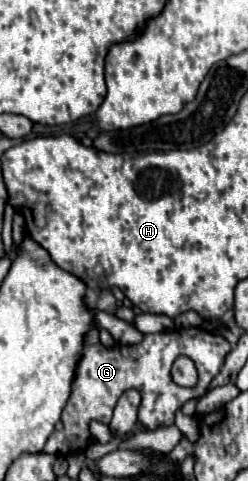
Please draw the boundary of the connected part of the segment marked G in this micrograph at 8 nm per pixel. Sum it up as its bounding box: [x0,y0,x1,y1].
[44,328,232,458]

